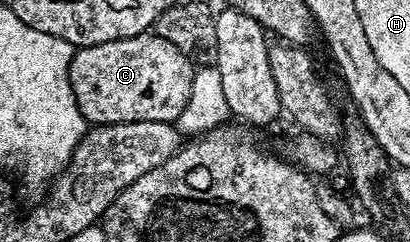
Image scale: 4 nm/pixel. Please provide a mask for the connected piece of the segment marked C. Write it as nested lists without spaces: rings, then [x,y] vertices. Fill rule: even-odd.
[[[144,33],[129,39],[78,48],[75,56],[71,58],[67,72],[79,112],[88,124],[106,125],[137,121],[174,124],[191,96],[191,82],[196,68],[192,60],[188,59],[185,53],[181,53],[175,45],[169,45],[169,41],[165,41],[157,34]]]

